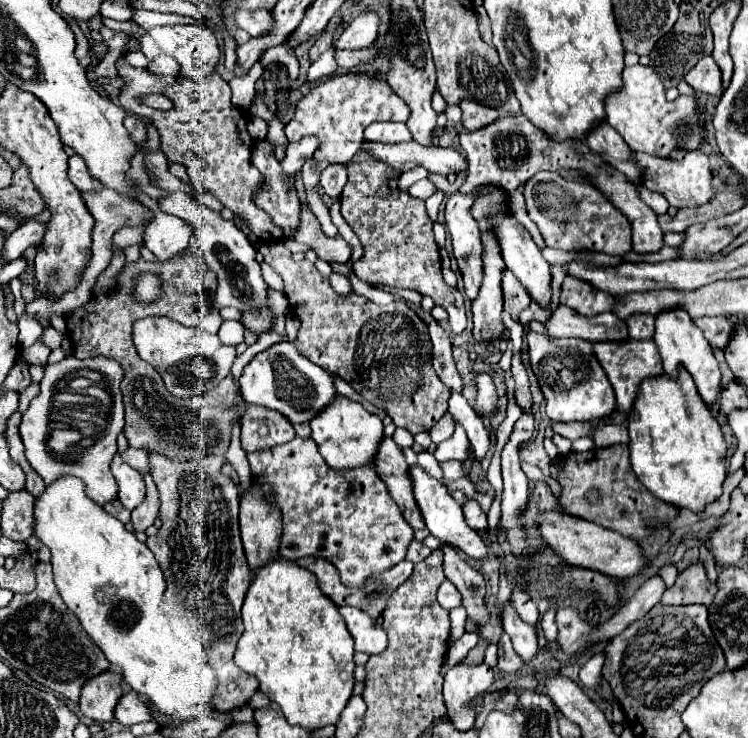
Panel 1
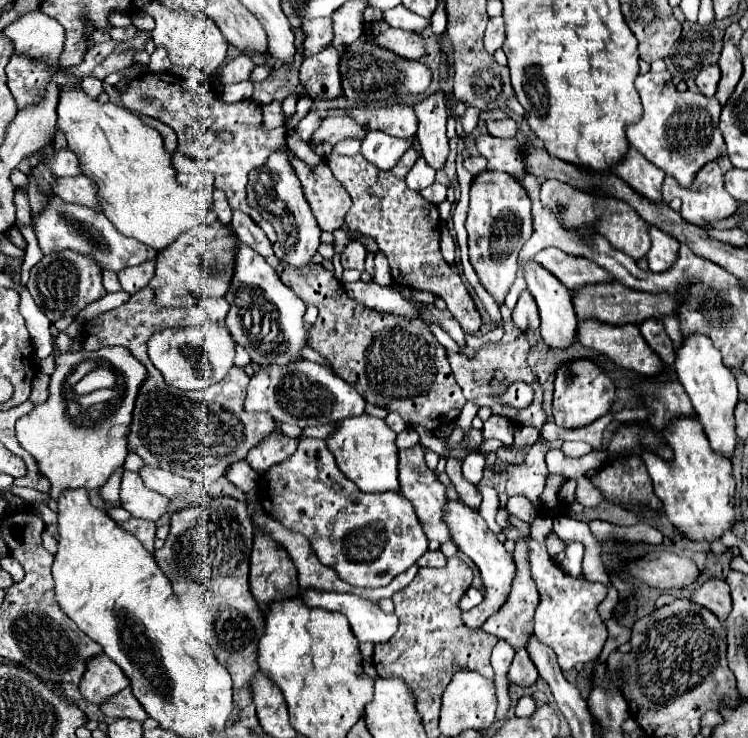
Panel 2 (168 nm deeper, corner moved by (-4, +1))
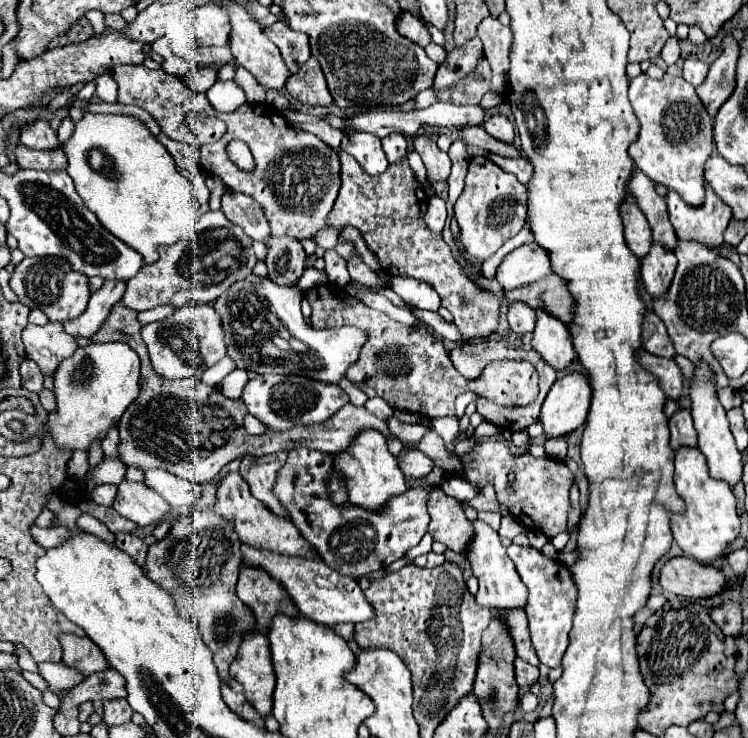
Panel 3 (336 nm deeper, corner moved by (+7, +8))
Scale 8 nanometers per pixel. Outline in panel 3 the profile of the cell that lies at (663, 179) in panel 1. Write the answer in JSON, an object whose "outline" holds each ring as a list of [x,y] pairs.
{"outline":[[[709,188],[701,208],[689,208],[673,190],[669,190],[665,200],[679,240],[699,242],[709,248],[723,244],[723,232],[731,220],[731,212],[721,204],[721,200],[717,200],[717,196],[713,196],[713,192],[709,192]]]}

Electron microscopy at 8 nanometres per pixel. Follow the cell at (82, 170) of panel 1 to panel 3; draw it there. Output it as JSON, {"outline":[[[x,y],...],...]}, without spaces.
{"outline":[[[35,120],[33,124],[27,124],[19,130],[19,140],[37,150],[49,150],[49,148],[59,148],[61,142],[57,140],[57,132],[51,128],[47,120]]]}

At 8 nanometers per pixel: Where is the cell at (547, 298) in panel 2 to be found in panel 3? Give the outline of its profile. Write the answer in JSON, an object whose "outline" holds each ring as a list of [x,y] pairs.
{"outline":[[[537,310],[537,328],[533,332],[533,348],[557,372],[563,372],[575,360],[567,326],[559,320],[553,320],[553,316],[541,310]]]}

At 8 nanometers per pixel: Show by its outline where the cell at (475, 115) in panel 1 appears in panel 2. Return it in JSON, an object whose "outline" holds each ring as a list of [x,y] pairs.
{"outline":[[[506,117],[506,119],[490,119],[486,123],[486,127],[488,127],[488,133],[494,135],[494,137],[512,137],[518,131],[516,121],[510,119],[510,117]]]}

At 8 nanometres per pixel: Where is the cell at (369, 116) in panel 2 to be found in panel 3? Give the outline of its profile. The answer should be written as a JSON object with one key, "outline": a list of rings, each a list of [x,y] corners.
{"outline":[[[393,134],[393,136],[387,136],[385,140],[383,140],[383,150],[385,150],[385,154],[387,154],[387,160],[391,162],[391,164],[397,164],[397,162],[401,162],[405,156],[407,156],[407,140],[405,140],[405,136],[399,136],[399,134]]]}

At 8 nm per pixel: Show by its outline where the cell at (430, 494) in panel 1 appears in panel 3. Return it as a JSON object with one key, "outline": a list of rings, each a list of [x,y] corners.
{"outline":[[[475,520],[473,528],[475,528],[475,538],[473,544],[469,544],[467,558],[471,562],[473,574],[479,580],[479,592],[475,594],[477,604],[487,608],[525,608],[529,592],[525,590],[525,584],[517,576],[515,564],[513,560],[509,560],[505,546],[499,540],[499,534],[481,520]]]}

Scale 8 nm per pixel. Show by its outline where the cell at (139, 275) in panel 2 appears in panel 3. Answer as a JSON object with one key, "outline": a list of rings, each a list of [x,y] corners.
{"outline":[[[105,282],[101,290],[91,294],[85,312],[77,316],[77,320],[69,320],[69,324],[63,324],[65,332],[71,336],[91,338],[105,324],[111,308],[121,300],[123,292],[125,292],[125,284]]]}

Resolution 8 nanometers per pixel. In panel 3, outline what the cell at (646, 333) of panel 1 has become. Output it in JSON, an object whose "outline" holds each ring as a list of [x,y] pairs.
{"outline":[[[649,312],[645,316],[643,338],[645,338],[643,346],[649,354],[663,356],[663,358],[673,358],[675,356],[675,348],[673,348],[673,342],[669,340],[669,336],[667,336],[667,328],[655,312]]]}

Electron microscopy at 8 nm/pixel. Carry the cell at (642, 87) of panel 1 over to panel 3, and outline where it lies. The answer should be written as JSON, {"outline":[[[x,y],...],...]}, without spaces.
{"outline":[[[641,74],[629,82],[629,100],[641,124],[637,142],[629,146],[635,166],[655,184],[675,190],[685,204],[699,208],[705,202],[701,168],[713,154],[713,120],[697,98],[695,88],[681,76],[665,74],[661,80],[653,80]]]}

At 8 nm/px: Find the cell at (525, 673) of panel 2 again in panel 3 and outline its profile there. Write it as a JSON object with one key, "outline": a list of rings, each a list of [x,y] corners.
{"outline":[[[517,658],[517,660],[515,660],[515,674],[517,674],[519,686],[531,686],[531,684],[535,684],[537,678],[539,678],[539,668],[527,664],[527,662],[521,660],[521,658]]]}

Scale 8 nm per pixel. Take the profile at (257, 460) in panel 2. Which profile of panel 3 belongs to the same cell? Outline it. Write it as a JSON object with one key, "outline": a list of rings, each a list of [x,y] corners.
{"outline":[[[277,452],[277,454],[269,454],[269,456],[261,456],[261,458],[243,456],[239,472],[245,478],[245,482],[249,484],[249,490],[257,500],[261,500],[273,514],[289,520],[289,512],[277,500],[277,496],[271,492],[285,460],[287,460],[287,452]]]}

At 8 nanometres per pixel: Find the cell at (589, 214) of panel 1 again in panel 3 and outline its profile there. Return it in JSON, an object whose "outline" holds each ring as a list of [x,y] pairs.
{"outline":[[[625,202],[621,206],[621,218],[623,218],[623,224],[625,224],[625,240],[627,240],[627,246],[639,256],[643,258],[653,240],[651,240],[651,226],[643,214],[643,210],[635,204],[635,202]]]}

